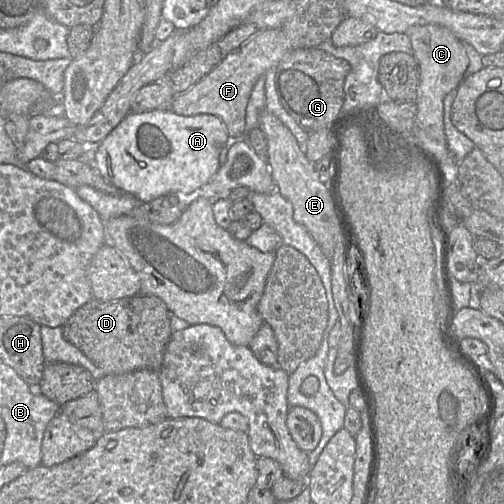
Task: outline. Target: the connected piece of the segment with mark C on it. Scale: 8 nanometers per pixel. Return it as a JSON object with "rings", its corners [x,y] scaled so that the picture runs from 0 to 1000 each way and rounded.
{"rings":[[[869,50],[817,52],[806,65],[815,83],[821,115],[833,135],[833,165],[825,198],[827,246],[857,276],[887,286],[879,248],[879,200],[883,190],[919,159],[931,117],[923,95],[909,75],[889,58]]]}

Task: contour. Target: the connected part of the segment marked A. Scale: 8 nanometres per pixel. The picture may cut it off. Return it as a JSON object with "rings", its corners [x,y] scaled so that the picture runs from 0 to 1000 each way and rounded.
{"rings":[[[339,216],[335,218],[302,218],[278,226],[256,224],[240,244],[226,254],[208,276],[188,290],[187,315],[188,331],[194,343],[214,361],[222,363],[240,381],[264,387],[268,393],[282,401],[296,401],[315,391],[329,387],[351,387],[359,399],[367,399],[367,407],[375,407],[381,399],[381,391],[389,385],[397,385],[437,333],[435,310],[440,296],[446,292],[454,276],[450,254],[442,240],[427,230],[415,226],[395,226],[385,230],[359,230],[351,228]]]}

